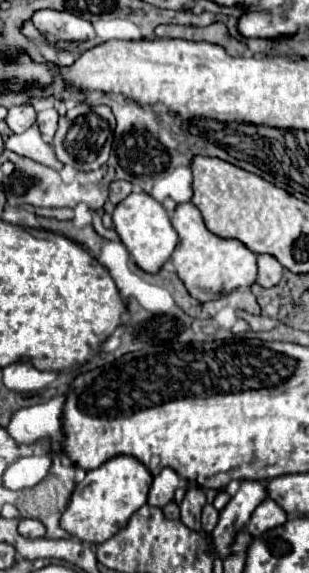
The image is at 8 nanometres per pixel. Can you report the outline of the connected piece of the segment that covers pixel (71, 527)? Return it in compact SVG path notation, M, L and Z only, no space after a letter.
M120 454L106 460L102 466L88 470L86 478L80 484L76 484L68 500L68 508L60 518L60 526L78 540L90 544L102 544L102 540L108 540L110 536L114 536L114 532L120 532L128 524L130 516L142 504L146 504L150 480L152 474L134 456Z

